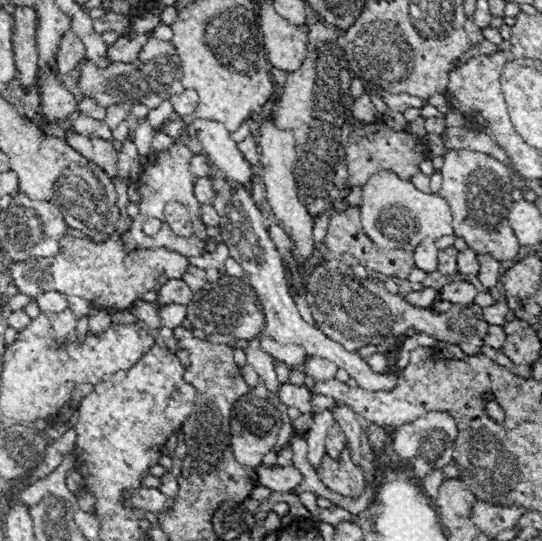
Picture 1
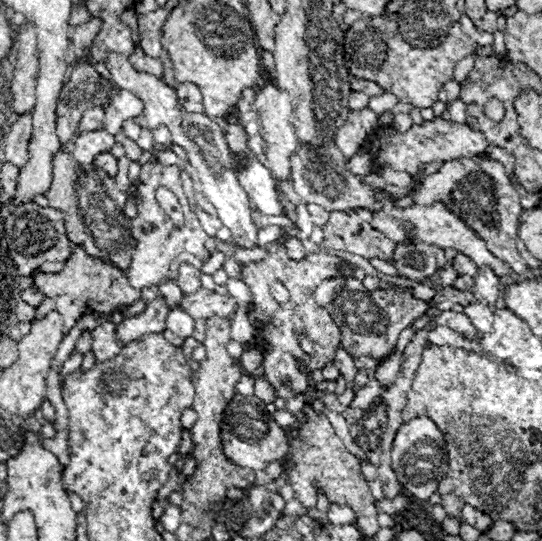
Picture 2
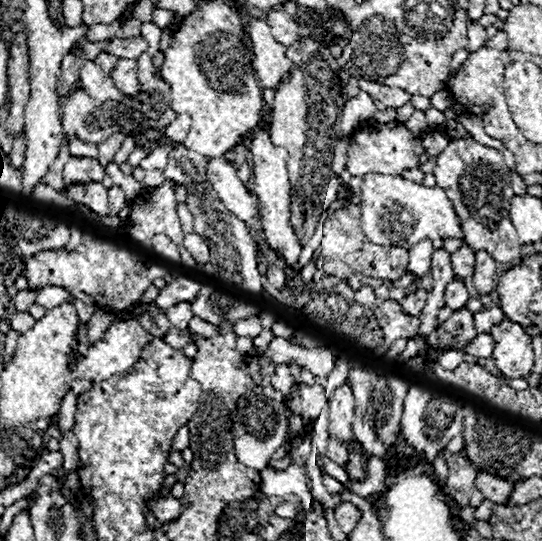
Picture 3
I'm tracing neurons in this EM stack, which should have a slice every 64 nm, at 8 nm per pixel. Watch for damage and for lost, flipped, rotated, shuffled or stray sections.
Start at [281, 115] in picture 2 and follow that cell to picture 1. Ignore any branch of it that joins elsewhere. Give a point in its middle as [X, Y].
[277, 147]

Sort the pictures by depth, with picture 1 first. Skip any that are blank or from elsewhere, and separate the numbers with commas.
1, 3, 2

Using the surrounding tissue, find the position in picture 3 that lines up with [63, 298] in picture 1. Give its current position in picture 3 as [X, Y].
[69, 293]

